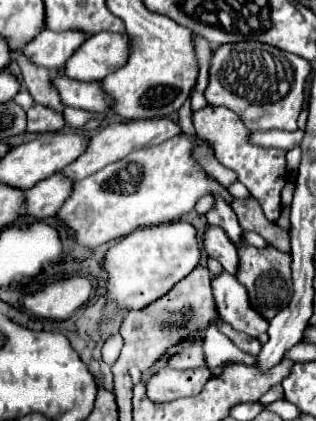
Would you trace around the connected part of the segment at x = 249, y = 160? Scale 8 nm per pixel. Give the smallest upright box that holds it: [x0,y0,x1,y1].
[193,105,288,221]

